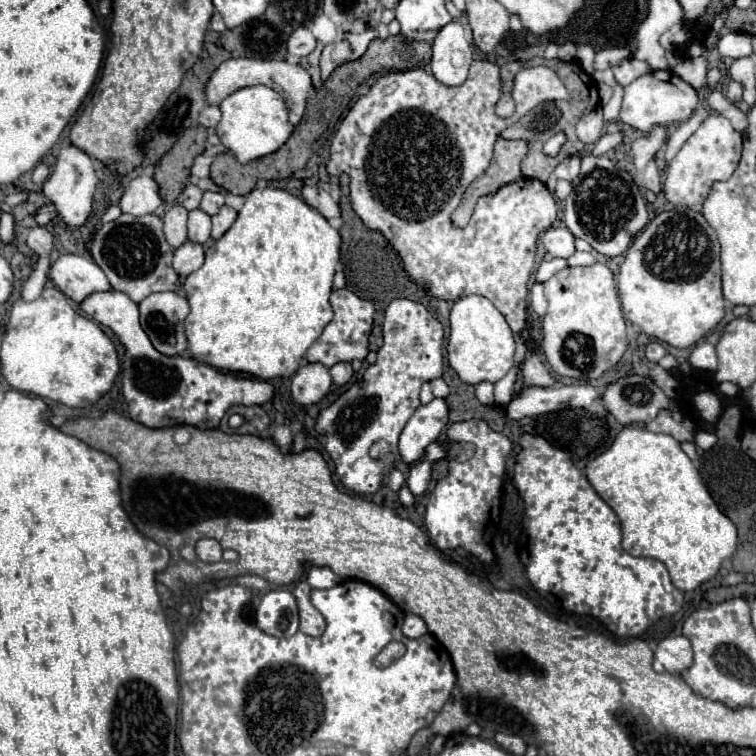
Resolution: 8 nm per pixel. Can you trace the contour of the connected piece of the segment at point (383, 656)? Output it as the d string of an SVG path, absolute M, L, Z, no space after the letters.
M389 642L377 656L375 656L375 664L377 666L387 666L387 664L391 664L393 660L397 660L397 658L401 658L403 656L403 650L405 650L405 646L401 644L401 642Z

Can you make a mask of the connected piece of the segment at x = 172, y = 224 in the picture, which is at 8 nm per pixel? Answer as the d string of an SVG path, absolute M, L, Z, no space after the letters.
M175 204L165 212L163 224L165 240L173 250L187 242L187 210L183 210L181 204Z

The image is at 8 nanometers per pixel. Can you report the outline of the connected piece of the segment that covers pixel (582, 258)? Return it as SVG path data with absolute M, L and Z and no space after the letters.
M575 252L567 262L569 262L569 266L591 266L597 260L593 258L591 252Z

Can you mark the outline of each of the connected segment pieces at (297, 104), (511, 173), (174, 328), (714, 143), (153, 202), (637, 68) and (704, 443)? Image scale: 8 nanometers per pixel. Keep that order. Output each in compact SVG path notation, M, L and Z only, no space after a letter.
M231 58L227 62L223 62L211 76L209 84L207 84L207 102L209 104L221 104L229 94L241 90L241 88L249 88L249 86L267 86L271 90L277 90L287 108L289 108L289 122L293 126L297 126L301 122L305 104L307 104L307 94L313 90L311 84L311 76L305 68L301 68L299 64L289 64L285 60L257 60L257 58Z
M499 138L497 144L495 144L495 156L491 160L491 166L463 194L463 200L461 200L459 208L451 216L453 224L459 226L459 228L467 226L467 222L469 222L469 218L473 214L475 202L481 196L493 194L501 186L519 180L521 178L519 164L525 158L525 154L527 154L527 142L525 140L505 140L505 138Z
M149 294L139 304L139 312L143 330L161 354L175 356L187 348L183 322L189 314L189 302L181 294Z
M711 114L697 128L697 132L683 144L683 148L667 166L667 174L663 182L665 198L675 206L701 204L707 198L713 182L723 182L731 178L735 168L739 166L741 146L743 146L741 134L731 126L731 122L721 114Z
M147 176L133 178L119 200L121 210L131 216L153 214L161 204L163 200L159 196L159 184Z
M627 58L623 62L619 62L615 68L613 68L613 74L615 74L615 80L621 84L621 86L627 86L631 84L635 78L647 74L647 64L645 62L639 62L637 58Z
M697 432L695 444L697 444L701 450L711 450L711 448L717 444L717 436L711 434L711 432Z

